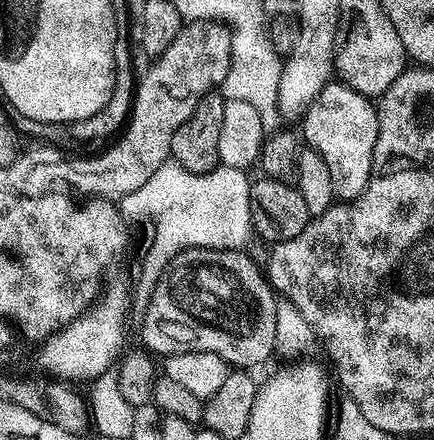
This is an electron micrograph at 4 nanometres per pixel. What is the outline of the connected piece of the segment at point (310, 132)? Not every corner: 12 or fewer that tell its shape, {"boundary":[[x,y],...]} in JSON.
{"boundary":[[328,83],[306,106],[303,137],[325,159],[340,202],[373,167],[379,111]]}

